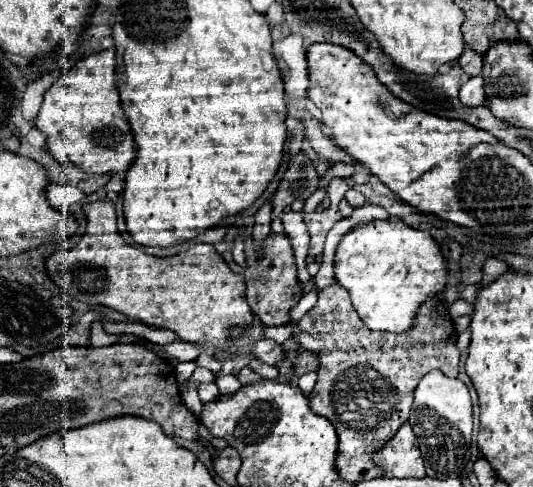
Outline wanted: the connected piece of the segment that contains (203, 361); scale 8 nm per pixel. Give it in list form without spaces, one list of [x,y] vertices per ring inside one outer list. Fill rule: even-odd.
[[[214,347],[204,349],[204,351],[198,355],[198,359],[196,359],[194,363],[196,363],[198,367],[206,367],[206,369],[210,369],[212,373],[216,373],[216,371],[220,371],[220,363],[214,359],[214,353],[216,353]]]

